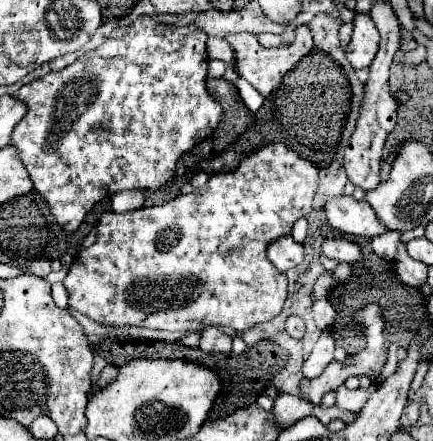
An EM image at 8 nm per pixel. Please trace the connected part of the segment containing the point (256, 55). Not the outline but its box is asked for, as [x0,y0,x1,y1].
[227,27,313,97]

